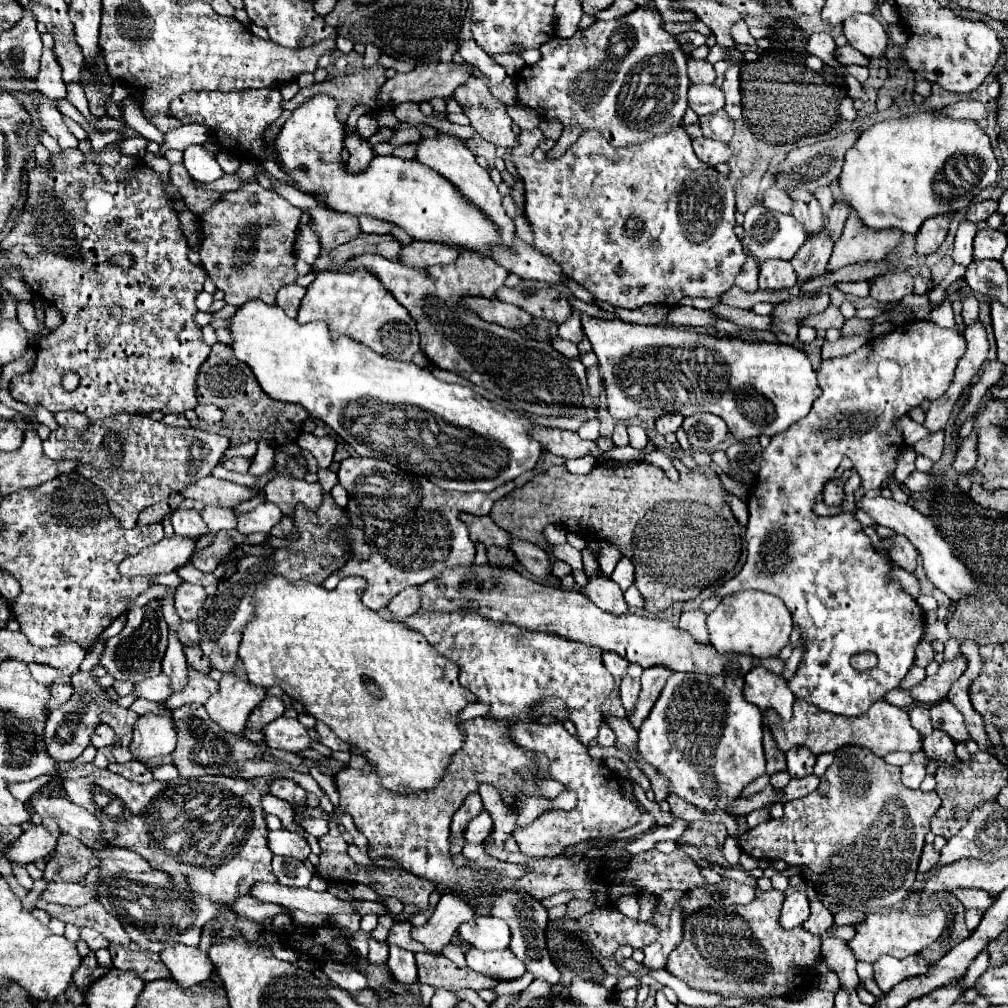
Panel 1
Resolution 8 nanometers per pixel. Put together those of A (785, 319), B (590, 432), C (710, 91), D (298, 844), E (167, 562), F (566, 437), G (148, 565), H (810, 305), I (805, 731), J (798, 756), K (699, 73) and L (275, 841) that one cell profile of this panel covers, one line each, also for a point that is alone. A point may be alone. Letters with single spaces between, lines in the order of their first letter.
A H
B
C
D L
E G
F
I
J
K

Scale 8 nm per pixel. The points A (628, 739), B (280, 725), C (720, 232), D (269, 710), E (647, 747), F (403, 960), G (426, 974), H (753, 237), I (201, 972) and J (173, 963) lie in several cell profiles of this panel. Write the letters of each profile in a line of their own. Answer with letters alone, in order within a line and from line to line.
A
B
C
D
E
F
G
H
I J

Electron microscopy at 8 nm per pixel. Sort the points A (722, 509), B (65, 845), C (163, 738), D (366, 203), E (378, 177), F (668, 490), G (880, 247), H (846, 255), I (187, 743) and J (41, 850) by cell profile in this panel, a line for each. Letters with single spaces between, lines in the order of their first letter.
A F
B
C
D E
G H
I
J

